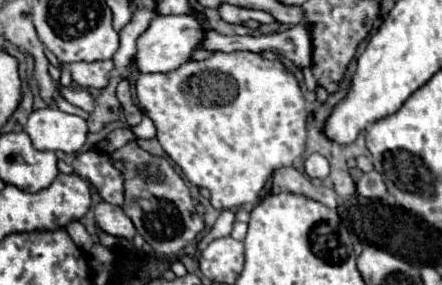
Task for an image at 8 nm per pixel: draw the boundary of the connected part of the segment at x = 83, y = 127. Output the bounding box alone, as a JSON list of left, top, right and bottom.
[25,105,87,153]

